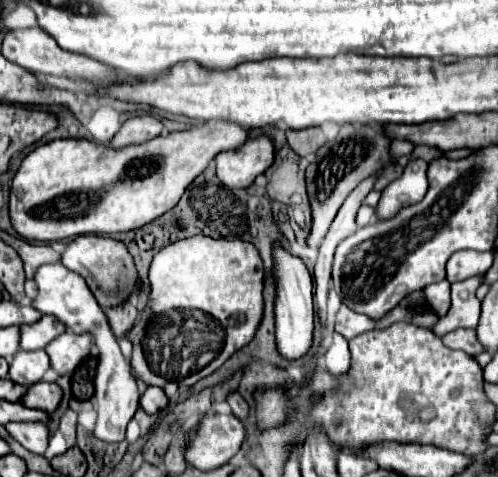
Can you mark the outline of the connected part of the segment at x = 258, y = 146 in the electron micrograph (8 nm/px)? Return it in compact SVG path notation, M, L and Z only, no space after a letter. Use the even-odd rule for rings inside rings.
M266 136L250 138L236 150L220 152L214 160L218 180L226 188L248 188L274 162L274 146Z

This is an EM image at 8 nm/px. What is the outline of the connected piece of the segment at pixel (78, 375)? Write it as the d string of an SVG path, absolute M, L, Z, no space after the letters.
M90 358L90 360L86 360L82 364L80 370L76 370L72 374L72 394L76 398L80 398L80 400L90 398L90 394L94 392L94 390L90 390L92 388L92 380L94 380L94 372L96 372L96 358Z

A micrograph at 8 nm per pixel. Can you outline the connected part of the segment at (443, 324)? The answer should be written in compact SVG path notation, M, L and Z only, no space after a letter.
M474 276L452 284L452 308L436 322L432 332L442 338L456 328L474 328L480 316L480 300L474 296L476 288L482 284L482 276Z

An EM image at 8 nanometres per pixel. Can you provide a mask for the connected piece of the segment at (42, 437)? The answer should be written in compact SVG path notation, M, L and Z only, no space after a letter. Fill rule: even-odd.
M12 422L6 424L6 430L34 454L44 454L48 448L48 426L44 422Z

